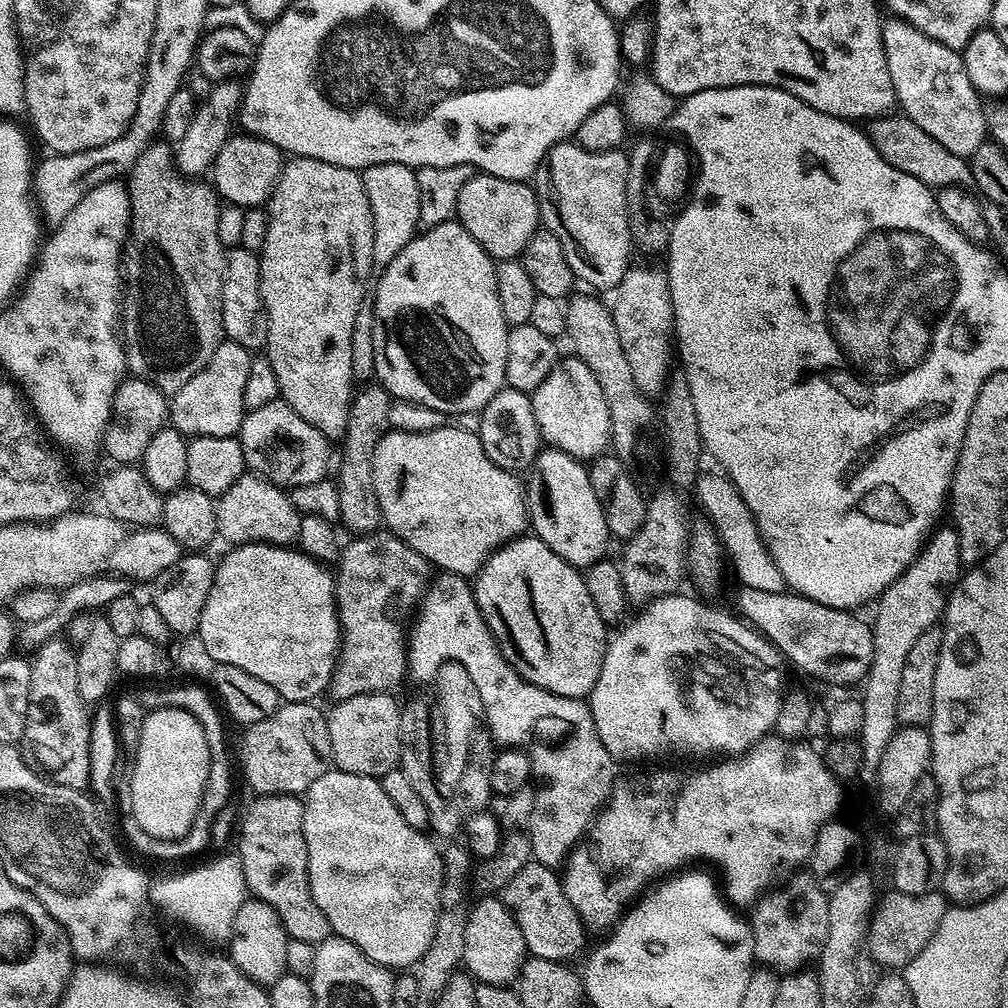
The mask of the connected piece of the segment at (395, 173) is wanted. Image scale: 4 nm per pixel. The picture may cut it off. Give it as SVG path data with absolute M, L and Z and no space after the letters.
M375 164L363 169L366 198L370 198L370 210L374 222L373 265L383 270L418 234L418 182L416 173L406 164Z

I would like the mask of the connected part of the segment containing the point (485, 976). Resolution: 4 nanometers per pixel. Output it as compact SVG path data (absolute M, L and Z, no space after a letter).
M492 894L481 895L479 899L471 905L465 926L463 967L481 984L511 985L519 977L528 952L522 930L503 899Z

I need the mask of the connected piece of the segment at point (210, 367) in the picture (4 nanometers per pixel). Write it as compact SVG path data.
M223 339L210 354L210 362L182 390L171 393L170 424L185 437L236 436L244 421L244 391L246 378L250 374L254 356L249 349L238 346L238 342Z

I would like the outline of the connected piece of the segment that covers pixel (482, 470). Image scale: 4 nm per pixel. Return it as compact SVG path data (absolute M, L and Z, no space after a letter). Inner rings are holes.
M449 426L439 428L438 430L430 430L426 434L406 434L405 432L385 431L372 451L372 473L374 474L374 490L378 498L380 515L383 523L387 525L392 535L397 536L401 542L407 544L415 555L417 552L422 559L429 560L432 564L437 564L440 570L452 572L455 576L465 578L475 577L476 573L480 571L480 567L488 561L488 557L491 556L497 548L521 535L529 523L528 509L526 507L526 492L525 489L520 489L520 484L516 481L519 479L517 479L513 473L506 472L494 466L486 454L486 450L482 450L482 442L480 441L479 435L477 435L475 431L467 428Z

